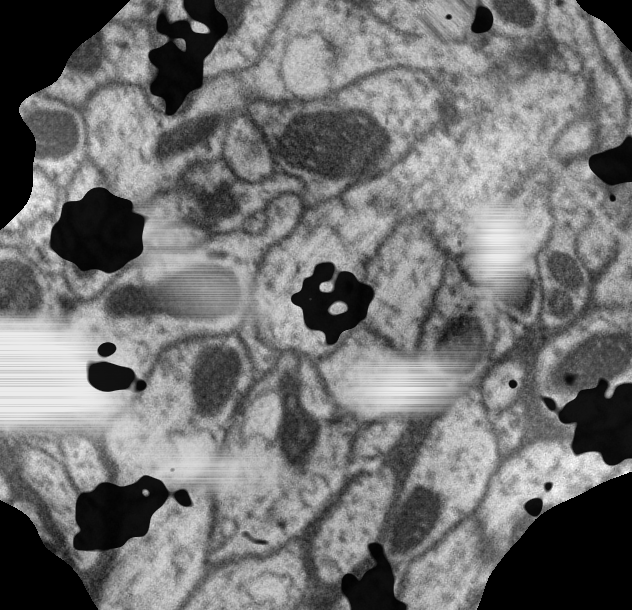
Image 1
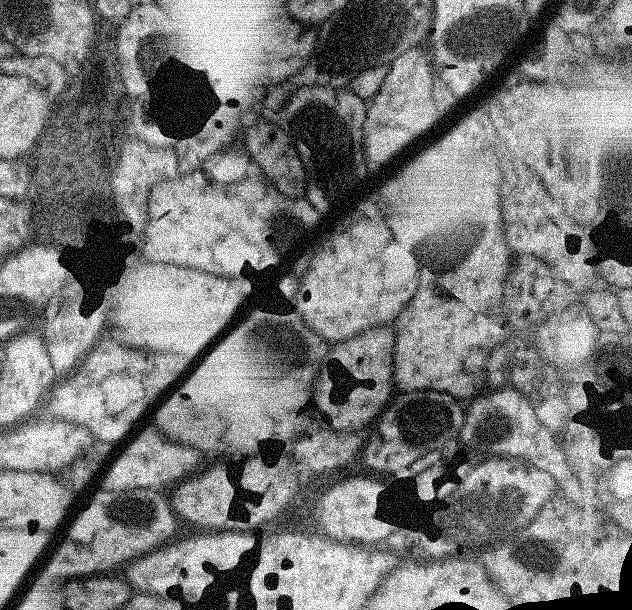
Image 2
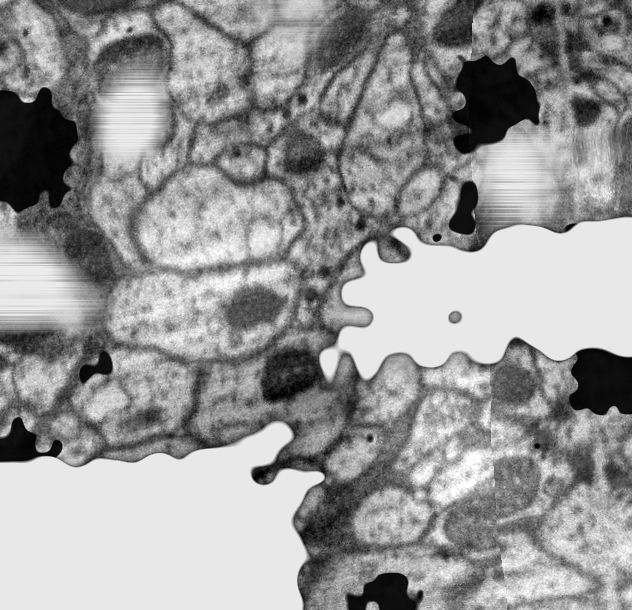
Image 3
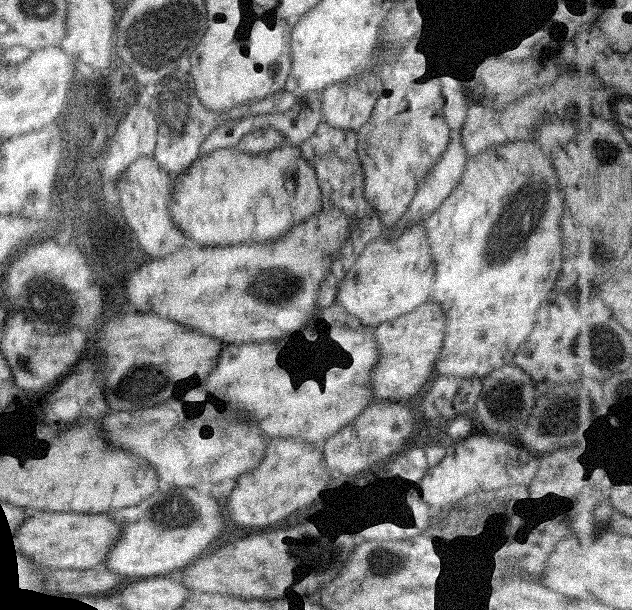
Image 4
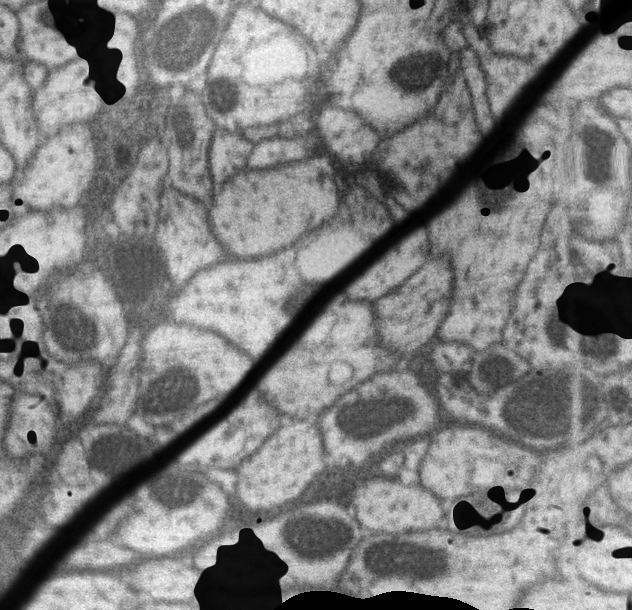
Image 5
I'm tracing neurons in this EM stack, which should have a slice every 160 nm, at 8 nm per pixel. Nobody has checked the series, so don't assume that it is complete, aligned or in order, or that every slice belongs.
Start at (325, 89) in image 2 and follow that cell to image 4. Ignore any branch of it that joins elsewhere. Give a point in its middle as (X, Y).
(332, 151)

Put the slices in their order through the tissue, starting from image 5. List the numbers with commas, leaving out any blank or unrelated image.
5, 4, 3, 2, 1

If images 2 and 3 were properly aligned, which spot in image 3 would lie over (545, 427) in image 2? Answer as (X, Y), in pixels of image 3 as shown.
(553, 392)

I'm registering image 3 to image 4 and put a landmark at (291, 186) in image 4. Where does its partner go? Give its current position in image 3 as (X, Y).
(281, 203)

